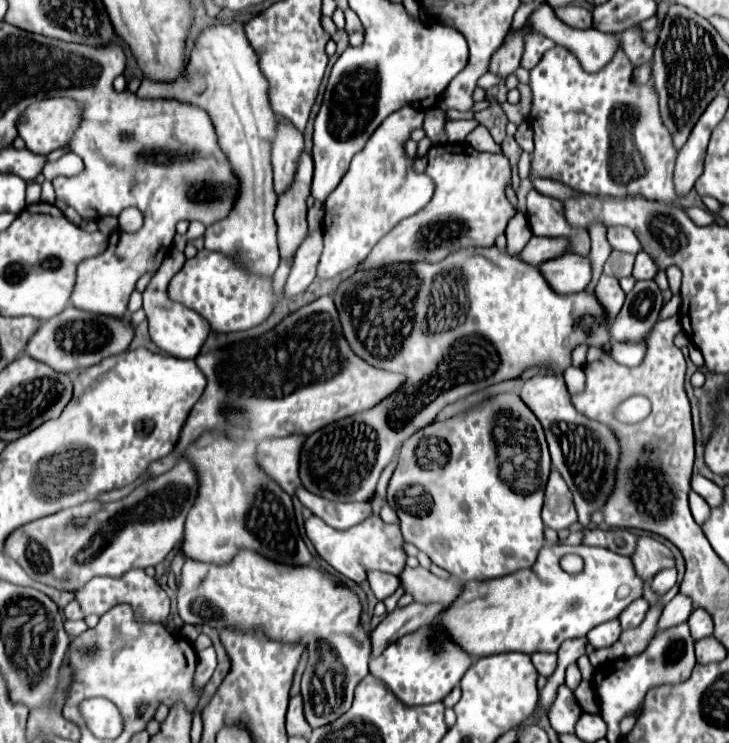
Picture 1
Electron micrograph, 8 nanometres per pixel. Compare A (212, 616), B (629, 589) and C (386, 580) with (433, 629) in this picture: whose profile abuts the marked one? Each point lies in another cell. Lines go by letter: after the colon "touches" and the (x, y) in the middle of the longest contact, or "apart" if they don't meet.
A: touches (368, 665)
B: touches (454, 640)
C: apart

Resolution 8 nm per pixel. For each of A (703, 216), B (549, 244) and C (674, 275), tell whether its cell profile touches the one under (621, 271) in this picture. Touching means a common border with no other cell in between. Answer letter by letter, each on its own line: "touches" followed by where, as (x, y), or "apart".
A: apart
B: apart
C: apart

